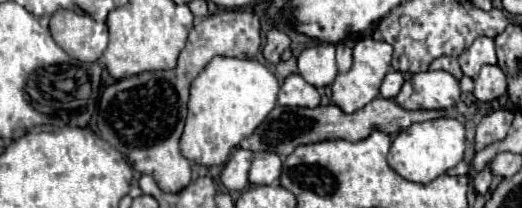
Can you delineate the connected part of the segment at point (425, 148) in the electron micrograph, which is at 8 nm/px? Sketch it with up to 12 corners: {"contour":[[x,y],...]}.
{"contour":[[412,123],[392,141],[388,165],[430,183],[458,165],[464,125]]}

